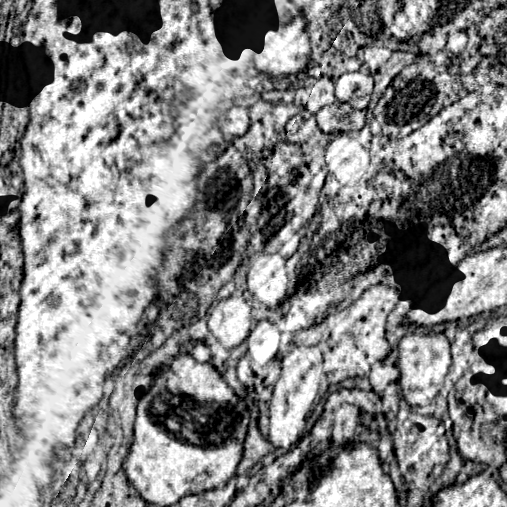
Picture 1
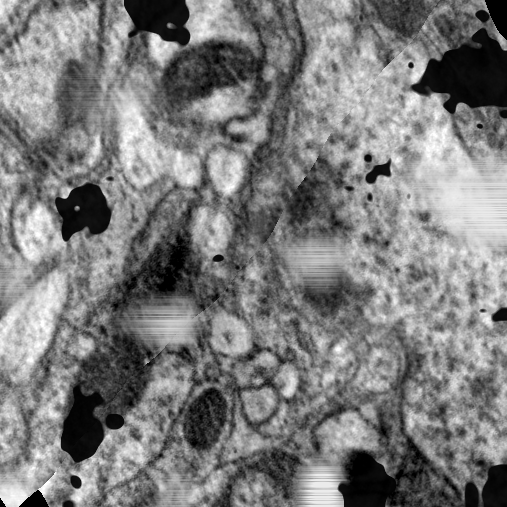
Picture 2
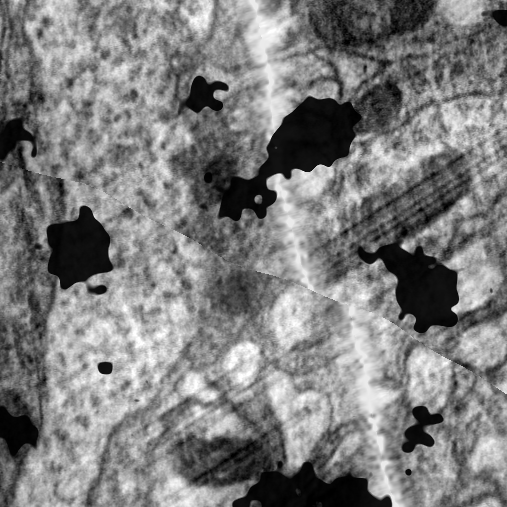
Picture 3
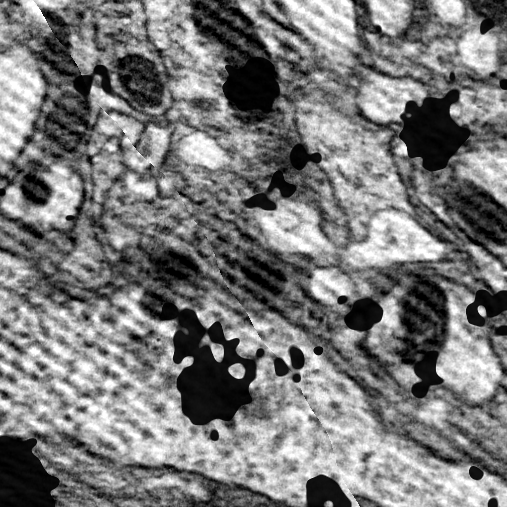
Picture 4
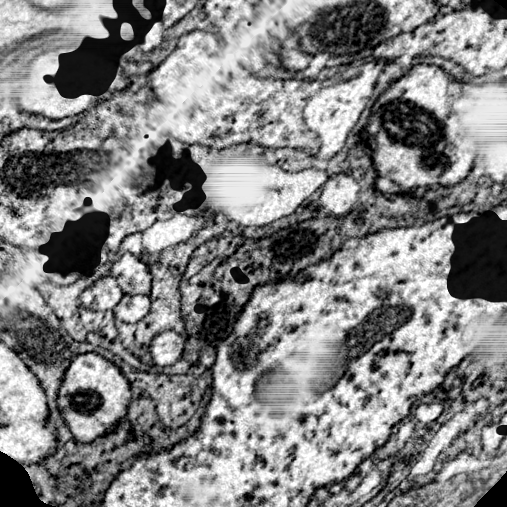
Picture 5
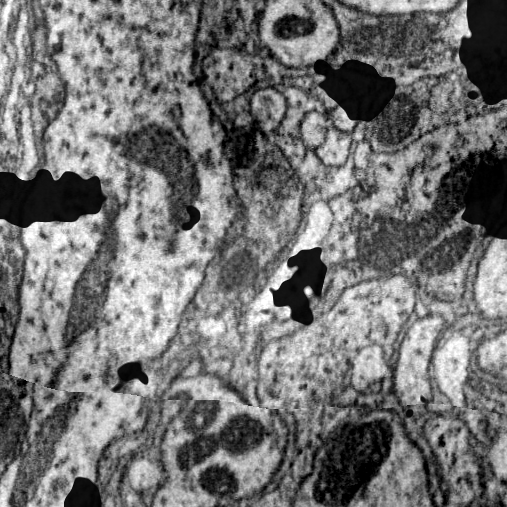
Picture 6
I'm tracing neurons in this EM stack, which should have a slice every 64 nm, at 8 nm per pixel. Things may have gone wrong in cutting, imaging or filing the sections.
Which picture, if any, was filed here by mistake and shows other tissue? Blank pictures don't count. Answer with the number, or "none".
none

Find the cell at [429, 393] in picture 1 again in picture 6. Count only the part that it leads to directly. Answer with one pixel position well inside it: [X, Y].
[411, 379]

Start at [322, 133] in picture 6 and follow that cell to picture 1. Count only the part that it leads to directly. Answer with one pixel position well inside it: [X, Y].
[322, 94]

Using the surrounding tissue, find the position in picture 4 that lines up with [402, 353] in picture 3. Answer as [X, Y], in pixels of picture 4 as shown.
[368, 125]

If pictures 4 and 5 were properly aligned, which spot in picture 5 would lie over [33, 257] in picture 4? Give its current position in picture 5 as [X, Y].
[144, 439]

